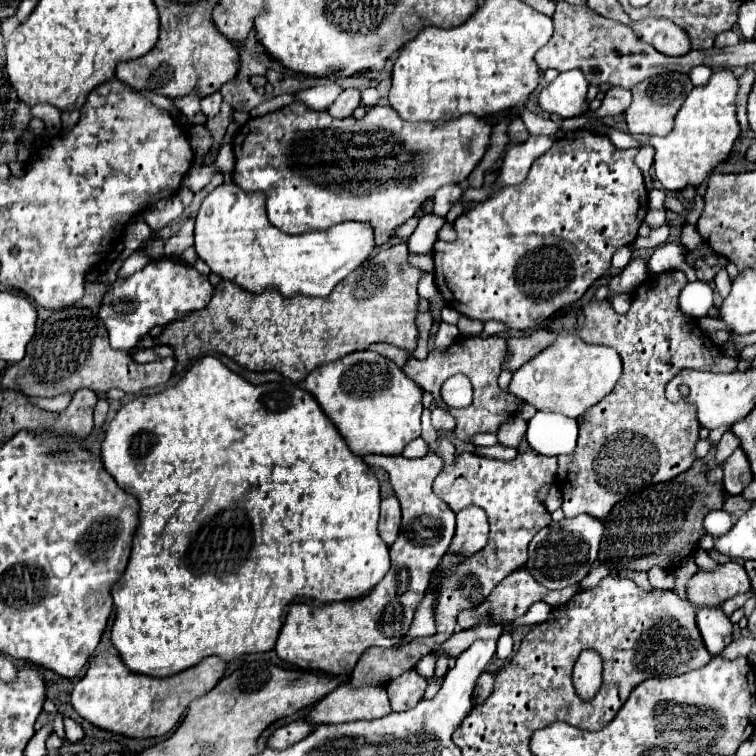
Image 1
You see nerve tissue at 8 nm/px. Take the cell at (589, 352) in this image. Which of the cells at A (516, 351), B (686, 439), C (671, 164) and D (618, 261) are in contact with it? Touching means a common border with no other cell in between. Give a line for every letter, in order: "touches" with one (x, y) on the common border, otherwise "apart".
A: touches (537, 354)
B: touches (620, 362)
C: apart
D: apart

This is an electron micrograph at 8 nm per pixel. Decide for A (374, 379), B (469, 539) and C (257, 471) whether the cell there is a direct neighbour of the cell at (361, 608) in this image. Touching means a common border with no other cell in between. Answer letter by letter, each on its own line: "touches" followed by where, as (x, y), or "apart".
A: touches (382, 454)
B: touches (453, 534)
C: touches (333, 601)

